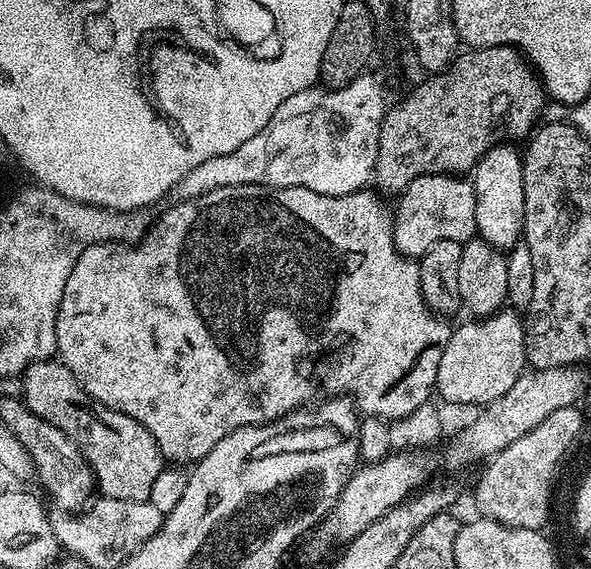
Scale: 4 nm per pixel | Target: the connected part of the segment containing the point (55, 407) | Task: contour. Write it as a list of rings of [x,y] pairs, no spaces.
[[[55,358],[31,363],[23,373],[22,382],[24,404],[76,443],[77,449],[92,468],[95,486],[103,498],[148,502],[150,489],[153,488],[158,473],[164,471],[166,460],[158,449],[156,438],[141,423],[90,397],[90,393],[86,393],[86,389],[82,389],[82,385],[74,377],[74,373],[70,373],[70,369],[66,369],[66,365]]]

